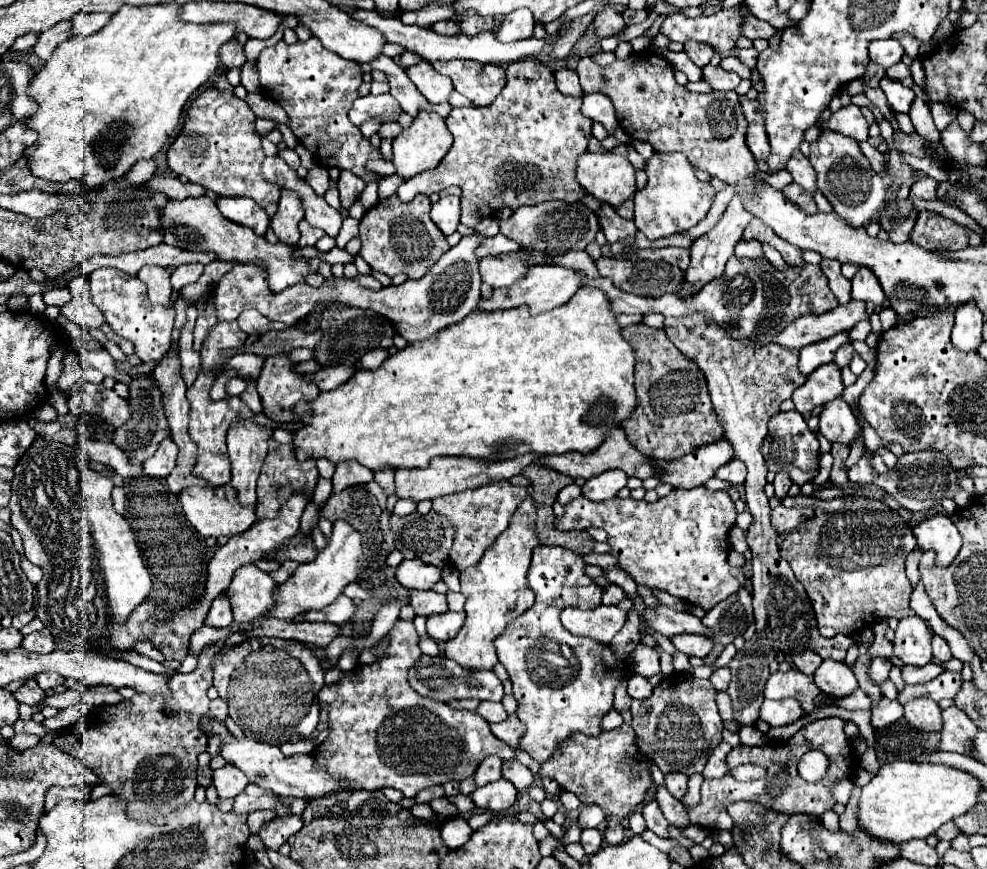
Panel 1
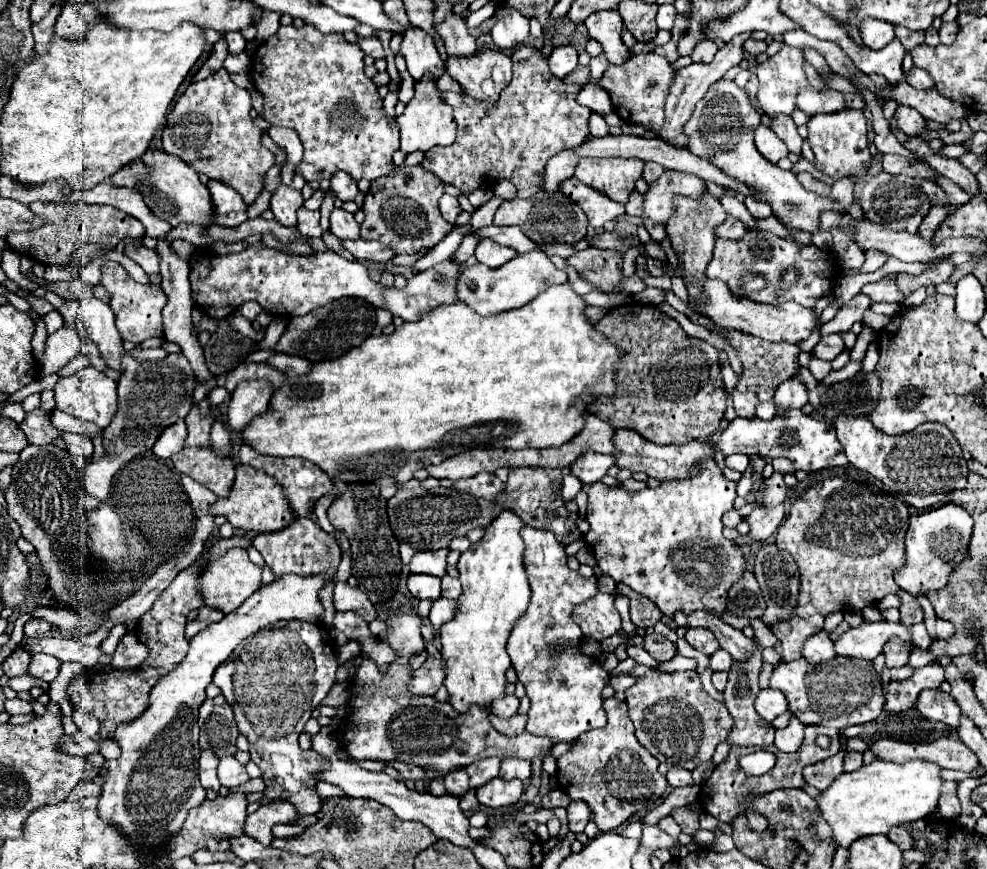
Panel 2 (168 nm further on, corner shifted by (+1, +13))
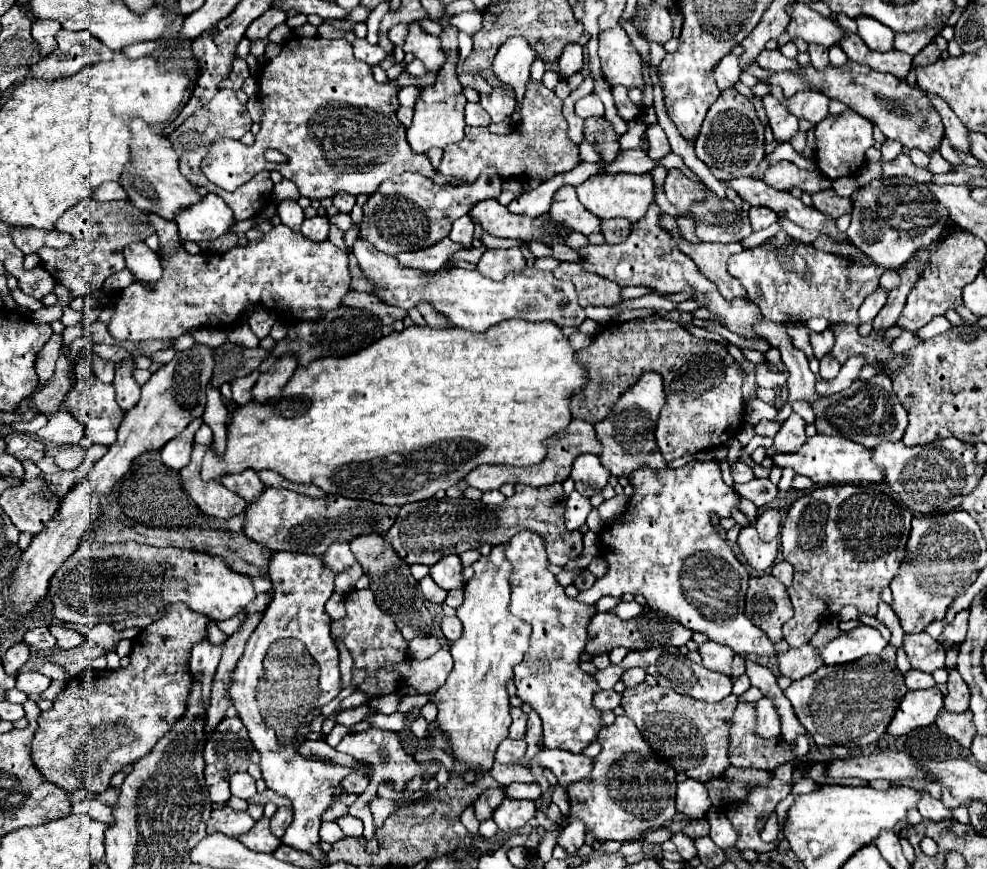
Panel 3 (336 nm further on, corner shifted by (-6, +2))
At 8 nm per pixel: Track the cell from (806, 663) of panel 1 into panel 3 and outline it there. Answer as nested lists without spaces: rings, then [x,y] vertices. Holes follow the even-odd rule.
[[[827,485],[801,495],[789,507],[781,531],[783,557],[795,567],[795,579],[789,587],[789,597],[795,607],[793,619],[783,625],[783,639],[791,647],[801,647],[811,641],[823,615],[833,615],[843,605],[855,605],[861,613],[875,615],[881,601],[881,589],[891,583],[905,557],[905,543],[911,531],[913,513],[889,491],[861,485]]]

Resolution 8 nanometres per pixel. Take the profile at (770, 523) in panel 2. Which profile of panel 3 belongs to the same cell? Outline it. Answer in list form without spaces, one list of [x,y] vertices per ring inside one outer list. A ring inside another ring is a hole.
[[[745,525],[739,533],[739,539],[737,539],[739,547],[741,547],[741,553],[747,561],[749,567],[757,569],[757,571],[765,571],[773,565],[775,557],[777,557],[777,547],[779,543],[777,541],[771,541],[771,543],[763,543],[755,531],[753,525]]]

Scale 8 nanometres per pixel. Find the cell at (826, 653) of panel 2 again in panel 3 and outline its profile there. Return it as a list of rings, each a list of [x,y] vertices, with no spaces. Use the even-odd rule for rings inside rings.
[[[811,645],[805,647],[789,647],[787,653],[777,655],[777,669],[783,677],[789,679],[801,679],[815,669],[819,669],[823,663],[819,663],[817,649]]]

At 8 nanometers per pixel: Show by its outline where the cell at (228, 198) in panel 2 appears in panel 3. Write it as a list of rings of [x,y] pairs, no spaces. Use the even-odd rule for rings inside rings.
[[[205,195],[191,207],[185,207],[175,215],[179,237],[183,241],[201,241],[217,239],[229,233],[229,227],[235,223],[231,209],[223,203],[219,195]]]

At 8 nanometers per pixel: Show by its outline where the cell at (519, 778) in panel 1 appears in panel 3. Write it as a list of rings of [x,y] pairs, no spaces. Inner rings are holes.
[[[511,783],[507,787],[507,797],[537,801],[541,797],[541,789],[537,783]]]

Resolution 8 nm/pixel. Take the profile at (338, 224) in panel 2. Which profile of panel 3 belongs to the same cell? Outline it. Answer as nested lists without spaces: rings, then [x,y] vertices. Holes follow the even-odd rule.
[[[357,239],[353,253],[359,261],[363,275],[373,283],[373,293],[393,307],[409,311],[419,303],[427,301],[437,313],[445,315],[453,327],[463,327],[469,331],[487,331],[509,317],[521,317],[525,321],[553,321],[559,327],[577,327],[585,321],[585,309],[579,307],[577,291],[568,281],[555,279],[551,271],[537,271],[535,267],[525,267],[519,275],[509,275],[503,283],[495,283],[479,271],[467,269],[439,269],[439,271],[421,271],[403,267],[397,257],[385,255]]]

